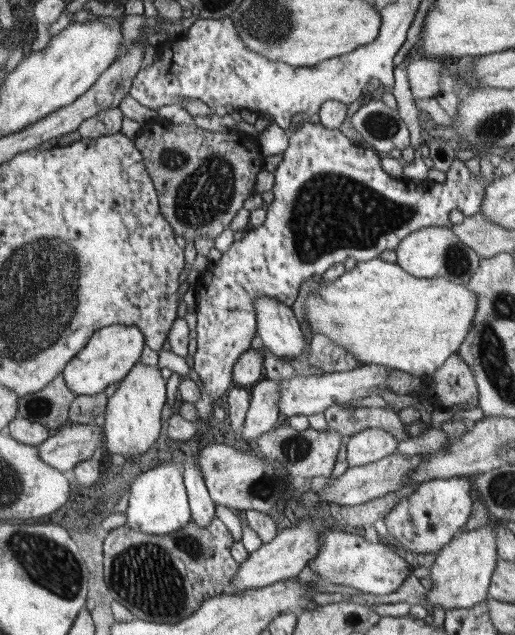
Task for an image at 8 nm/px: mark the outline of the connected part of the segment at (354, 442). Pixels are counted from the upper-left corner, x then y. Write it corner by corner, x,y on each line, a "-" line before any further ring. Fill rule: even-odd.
369,428
347,438
347,466
363,466
396,453
399,440
383,428

